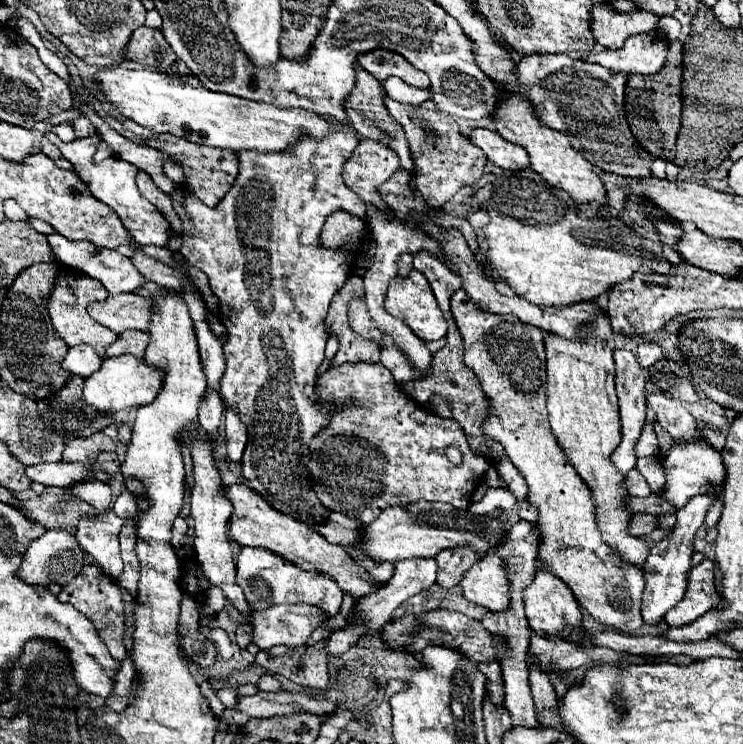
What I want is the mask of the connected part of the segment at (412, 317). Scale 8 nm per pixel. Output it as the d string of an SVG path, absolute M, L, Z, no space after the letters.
M412 270L404 278L396 276L390 282L388 294L386 294L386 310L392 316L400 318L406 326L410 326L412 332L422 340L440 340L442 336L446 336L446 318L442 316L442 310L434 298L432 288L430 288L430 282L418 270Z

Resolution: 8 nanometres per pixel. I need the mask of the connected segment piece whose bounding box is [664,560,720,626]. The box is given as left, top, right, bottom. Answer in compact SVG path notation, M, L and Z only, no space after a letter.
M704 560L690 570L684 598L664 616L664 620L668 626L684 626L704 616L706 610L714 610L718 604L720 594L714 586L714 564Z

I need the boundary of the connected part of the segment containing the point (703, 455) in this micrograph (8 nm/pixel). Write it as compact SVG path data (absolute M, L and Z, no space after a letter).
M650 394L648 396L648 406L656 412L658 424L672 436L674 444L666 452L666 456L658 456L664 472L666 472L666 484L658 492L660 498L670 502L676 510L686 506L686 502L700 492L700 488L706 488L706 484L722 486L724 482L724 464L720 458L720 452L714 450L696 430L696 420L692 414L672 398L666 398L662 394Z

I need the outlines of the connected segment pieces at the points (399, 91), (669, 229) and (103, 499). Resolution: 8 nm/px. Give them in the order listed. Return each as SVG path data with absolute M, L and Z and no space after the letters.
M396 76L386 78L386 80L382 82L382 86L384 86L386 94L388 94L392 100L404 102L404 104L412 104L412 106L422 104L424 100L432 98L430 90L418 90L418 88L412 88L412 86L408 86L406 82L402 82L402 80L396 78Z
M656 222L656 224L654 224L654 228L658 230L658 234L660 234L662 242L664 242L666 246L670 246L670 248L674 248L674 246L676 246L676 240L682 236L682 230L680 230L680 226L678 226L678 224Z
M90 480L90 482L82 482L78 486L70 488L74 498L82 498L88 504L96 506L98 510L106 510L112 506L112 488L106 482L100 480Z

